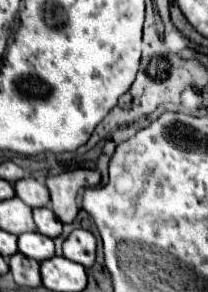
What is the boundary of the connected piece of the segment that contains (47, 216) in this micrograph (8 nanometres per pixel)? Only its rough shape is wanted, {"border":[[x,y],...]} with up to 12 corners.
{"border":[[35,208],[37,230],[49,238],[61,234],[63,224],[49,208]]}

